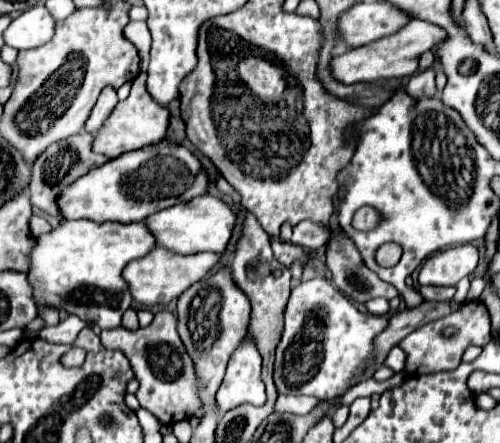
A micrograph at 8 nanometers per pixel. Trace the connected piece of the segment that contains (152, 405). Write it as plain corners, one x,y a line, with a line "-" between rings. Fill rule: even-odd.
158,311
154,315
154,321
146,329
130,331
126,327
114,327
104,329
100,333
100,339
104,347
108,349
120,349
130,359
130,365
136,373
136,379
140,383
140,389
136,391
136,397
144,409
148,409
162,425
172,427
174,423
192,419
202,409
200,399
200,387
198,387
198,373
194,367
192,357
188,355
180,335
178,335
178,319
170,311
-
146,335
144,349
138,349
138,341

